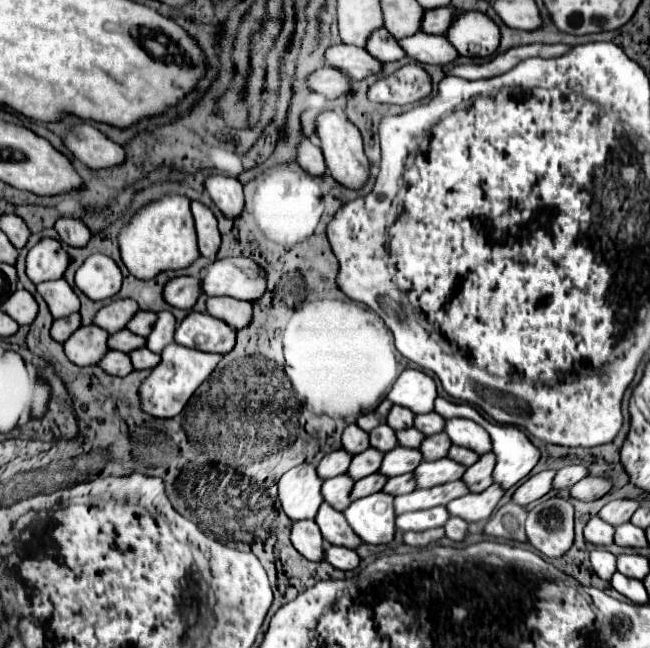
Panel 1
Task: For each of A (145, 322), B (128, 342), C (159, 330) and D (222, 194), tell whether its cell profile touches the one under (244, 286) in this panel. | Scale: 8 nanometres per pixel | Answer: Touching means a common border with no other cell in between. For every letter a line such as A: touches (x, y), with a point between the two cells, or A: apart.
A: apart
B: apart
C: apart
D: apart

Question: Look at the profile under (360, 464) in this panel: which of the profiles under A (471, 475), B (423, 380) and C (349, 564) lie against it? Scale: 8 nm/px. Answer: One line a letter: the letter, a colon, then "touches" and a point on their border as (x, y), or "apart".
A: apart
B: apart
C: apart

